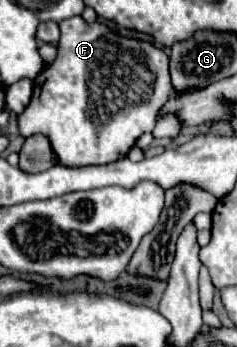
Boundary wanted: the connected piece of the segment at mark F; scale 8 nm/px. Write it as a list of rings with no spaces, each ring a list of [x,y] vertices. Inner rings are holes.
[[[73,16],[71,20],[63,20],[59,28],[61,40],[57,44],[57,58],[45,64],[41,74],[33,80],[33,98],[23,114],[19,114],[19,130],[23,136],[37,132],[49,136],[61,164],[89,166],[119,160],[143,132],[155,128],[159,110],[171,94],[169,58],[163,48],[145,40],[119,36],[103,22],[87,24],[81,16]]]

